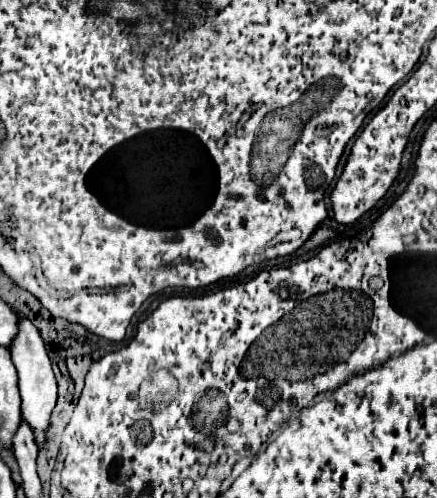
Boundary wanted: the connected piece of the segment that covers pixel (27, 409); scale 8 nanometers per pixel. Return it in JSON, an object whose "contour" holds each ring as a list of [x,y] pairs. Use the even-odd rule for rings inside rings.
{"contour":[[[17,314],[17,318],[21,318],[21,330],[17,332],[17,338],[13,338],[11,358],[19,372],[19,390],[21,390],[21,400],[23,400],[21,412],[25,420],[31,424],[31,428],[35,430],[37,444],[41,444],[45,438],[45,430],[49,426],[49,414],[57,402],[57,382],[51,370],[51,360],[47,356],[41,332],[37,330],[37,326],[33,326],[33,322],[29,322],[29,318],[25,318],[25,314]]]}

